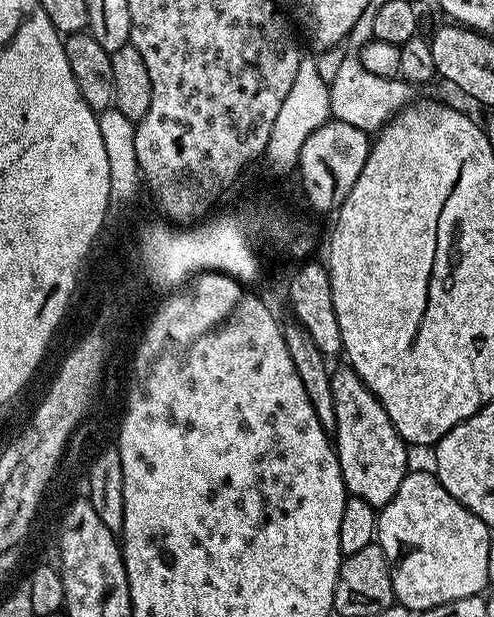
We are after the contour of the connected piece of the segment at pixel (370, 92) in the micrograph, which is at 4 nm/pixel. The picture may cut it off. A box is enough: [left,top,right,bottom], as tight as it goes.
[328,55,411,134]

